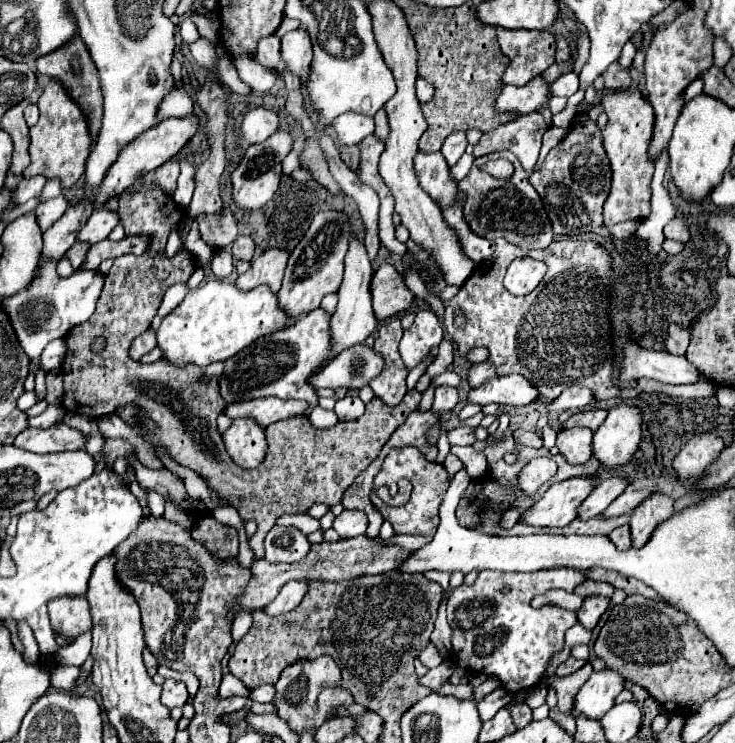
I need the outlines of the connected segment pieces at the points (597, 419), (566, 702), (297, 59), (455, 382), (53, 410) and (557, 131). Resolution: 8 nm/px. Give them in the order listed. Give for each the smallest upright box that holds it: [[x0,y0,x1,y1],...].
[[561,410,607,432],[551,662,593,714],[281,28,313,90],[431,372,461,388],[29,405,64,428],[543,126,567,152]]

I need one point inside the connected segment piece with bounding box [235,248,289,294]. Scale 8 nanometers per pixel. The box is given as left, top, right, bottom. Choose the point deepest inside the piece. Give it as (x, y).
(268, 269)

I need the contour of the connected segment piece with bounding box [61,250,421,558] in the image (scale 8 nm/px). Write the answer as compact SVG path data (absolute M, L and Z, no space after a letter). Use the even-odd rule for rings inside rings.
M181 250L173 260L169 260L167 256L151 258L147 254L141 254L141 256L125 254L125 256L119 256L113 260L113 266L109 270L109 278L105 276L105 286L103 286L101 298L97 302L97 310L93 312L93 318L89 318L89 322L83 322L81 326L75 326L65 336L67 356L65 356L63 370L61 370L61 374L63 374L61 406L67 412L81 414L81 416L87 416L93 420L97 420L101 416L109 416L109 414L119 414L129 404L135 404L137 408L141 408L145 412L145 416L157 424L157 430L147 432L139 424L131 424L131 426L155 448L155 454L157 454L157 448L163 446L175 462L197 472L221 500L225 500L229 506L237 508L237 512L243 520L257 520L259 528L253 534L253 538L249 540L249 548L253 550L255 558L263 558L265 556L263 540L265 540L265 534L273 528L275 520L287 512L289 514L307 512L307 508L315 502L339 502L343 492L353 484L353 478L357 478L377 458L377 454L381 452L381 448L389 440L389 436L405 422L405 418L411 412L417 410L417 406L421 402L421 394L417 390L409 390L397 406L389 406L383 400L373 398L365 406L365 414L361 418L357 418L353 422L337 422L335 426L321 428L321 430L313 428L307 416L285 418L281 422L273 422L265 428L265 438L267 438L268 444L265 460L255 470L241 470L233 460L229 460L229 456L225 454L225 448L223 448L223 440L217 434L215 420L225 410L225 400L219 394L217 378L203 380L205 374L197 366L177 368L177 366L169 364L164 358L154 363L141 364L141 362L131 360L127 354L131 340L134 340L151 326L151 320L157 314L157 308L161 306L165 290L171 284L185 282L193 270L195 270L193 256L187 250ZM97 336L105 338L105 348L101 354L91 352L91 344Z

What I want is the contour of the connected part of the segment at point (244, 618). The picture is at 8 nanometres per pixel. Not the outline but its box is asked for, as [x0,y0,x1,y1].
[233,610,253,642]

